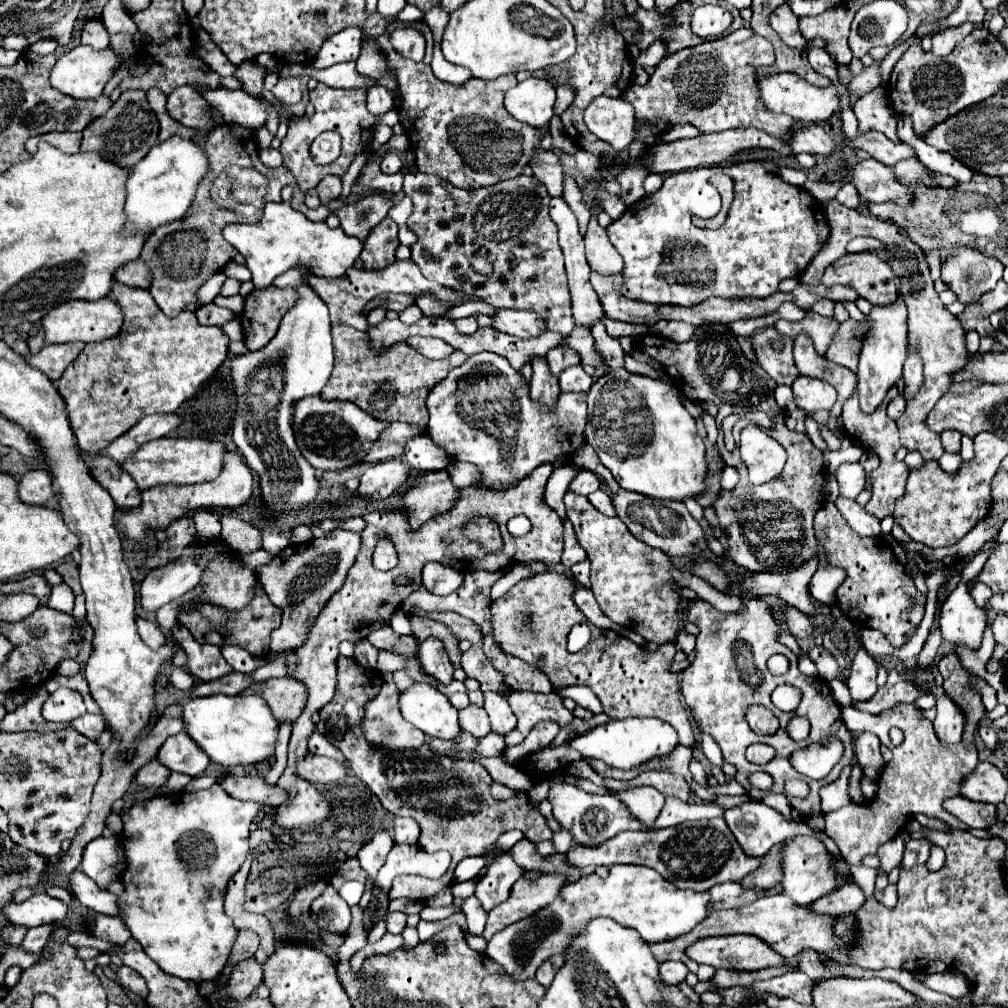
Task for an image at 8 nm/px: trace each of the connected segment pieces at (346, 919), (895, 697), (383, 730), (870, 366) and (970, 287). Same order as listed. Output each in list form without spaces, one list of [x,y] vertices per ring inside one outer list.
[[[327,884],[325,892],[311,904],[311,918],[327,932],[345,934],[351,924],[351,910],[337,890]]]
[[[891,670],[887,684],[881,690],[877,690],[877,694],[871,700],[855,702],[855,708],[869,714],[881,714],[893,708],[897,702],[915,702],[925,694],[929,694],[927,688],[919,688],[913,682],[905,680],[905,676],[899,674],[897,670]]]
[[[381,672],[383,676],[383,684],[381,684],[381,692],[367,702],[365,708],[365,718],[361,722],[361,732],[365,736],[365,740],[373,746],[373,748],[383,748],[383,750],[407,750],[407,748],[419,748],[425,744],[425,734],[415,728],[411,722],[407,722],[397,706],[397,698],[399,698],[399,690],[395,692],[395,682],[391,678],[391,672]]]
[[[897,300],[895,306],[873,308],[869,316],[871,316],[871,328],[865,336],[867,340],[863,342],[863,350],[859,354],[859,370],[857,370],[859,404],[861,404],[861,410],[867,414],[875,412],[875,406],[879,406],[885,400],[887,390],[897,384],[897,380],[901,378],[903,362],[907,358],[907,308],[905,304]]]
[[[953,248],[941,266],[941,280],[949,284],[963,304],[971,304],[995,288],[1001,276],[1003,264],[973,248]]]

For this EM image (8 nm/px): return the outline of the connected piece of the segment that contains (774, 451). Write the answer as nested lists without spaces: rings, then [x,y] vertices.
[[[753,424],[741,430],[739,452],[741,460],[747,464],[751,484],[769,482],[785,464],[785,450],[767,432]]]

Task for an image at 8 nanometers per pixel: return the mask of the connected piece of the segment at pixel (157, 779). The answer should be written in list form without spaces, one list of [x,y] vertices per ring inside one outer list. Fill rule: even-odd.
[[[151,760],[147,766],[143,766],[137,772],[135,780],[139,786],[145,786],[145,788],[161,788],[167,782],[169,774],[171,772],[165,766],[161,766],[157,760]]]

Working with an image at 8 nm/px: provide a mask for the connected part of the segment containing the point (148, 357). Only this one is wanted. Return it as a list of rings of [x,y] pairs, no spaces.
[[[113,282],[107,298],[121,306],[121,332],[103,342],[85,344],[77,360],[55,382],[83,454],[103,450],[147,414],[175,412],[229,354],[225,332],[215,326],[199,326],[195,312],[183,310],[179,316],[167,318],[147,290],[127,288],[119,282]]]

